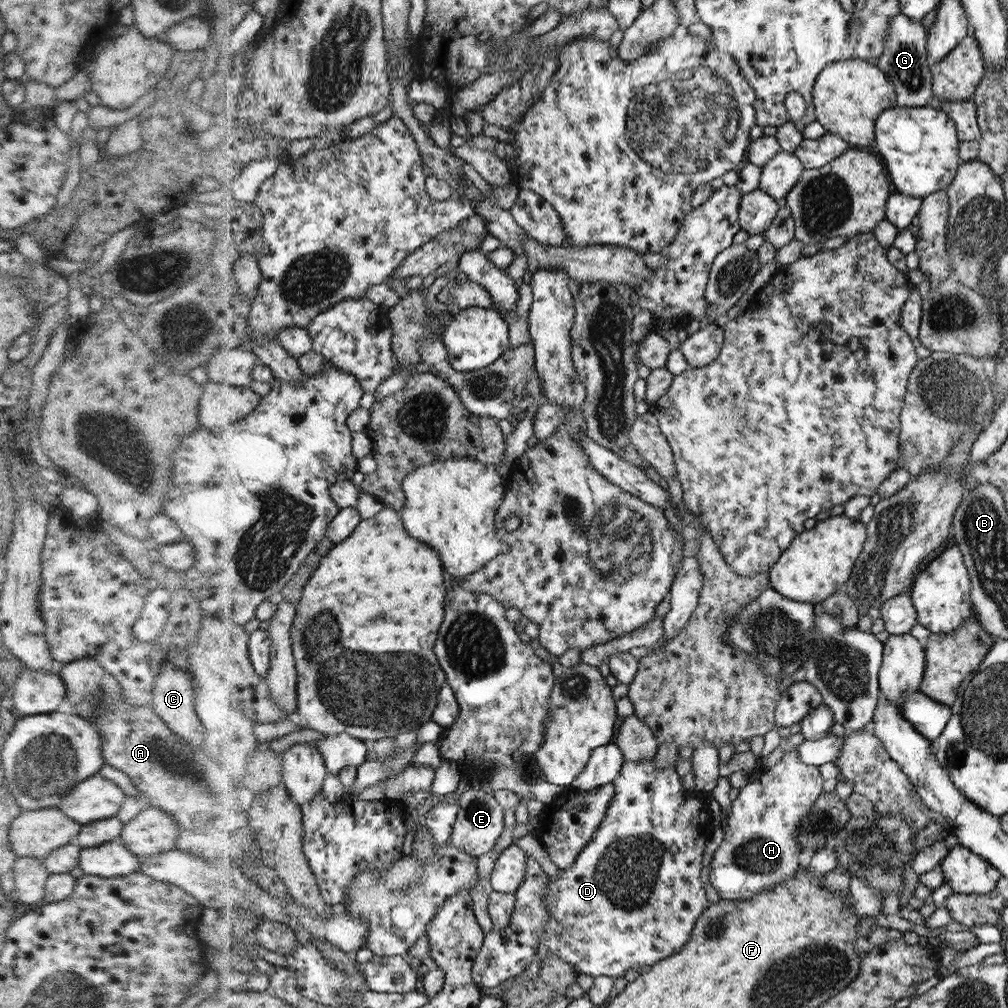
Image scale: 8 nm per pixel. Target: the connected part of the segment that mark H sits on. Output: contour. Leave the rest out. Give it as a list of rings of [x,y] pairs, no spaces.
[[[797,750],[784,752],[780,761],[772,767],[760,765],[756,772],[749,773],[747,784],[739,788],[737,798],[732,801],[732,814],[727,820],[726,833],[723,841],[715,851],[709,869],[712,886],[717,890],[720,899],[746,900],[757,896],[769,886],[789,880],[798,872],[800,865],[801,846],[797,841],[800,823],[806,819],[812,805],[823,793],[824,779],[818,767],[802,762]]]

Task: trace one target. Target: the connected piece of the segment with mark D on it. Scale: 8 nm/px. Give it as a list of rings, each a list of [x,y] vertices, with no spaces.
[[[653,758],[648,760],[639,760],[638,762],[625,762],[622,765],[621,771],[619,772],[618,778],[614,780],[615,784],[615,797],[611,801],[609,805],[609,810],[606,811],[606,819],[602,822],[602,826],[597,830],[593,840],[589,842],[588,845],[585,846],[584,849],[581,850],[581,854],[577,858],[575,858],[575,862],[573,862],[572,866],[569,868],[560,869],[560,875],[556,877],[556,879],[551,879],[547,888],[547,896],[545,896],[545,901],[547,902],[547,909],[551,912],[551,920],[545,924],[545,931],[543,934],[543,938],[541,938],[541,942],[546,945],[548,948],[548,954],[556,954],[556,956],[560,956],[560,959],[564,959],[566,962],[569,962],[571,965],[574,965],[579,971],[582,971],[582,974],[590,974],[590,976],[609,976],[610,978],[616,979],[617,977],[622,977],[630,968],[641,968],[644,970],[645,967],[651,967],[652,965],[656,965],[658,961],[665,960],[672,956],[672,954],[676,954],[684,948],[686,944],[688,944],[690,938],[693,934],[694,925],[697,924],[699,918],[701,918],[701,914],[705,912],[706,909],[709,908],[711,902],[706,900],[706,892],[704,892],[704,888],[702,888],[702,882],[700,882],[700,868],[702,868],[702,850],[704,850],[704,846],[706,846],[706,842],[708,842],[708,838],[712,832],[712,826],[710,826],[710,810],[708,801],[706,801],[706,796],[708,791],[684,791],[682,788],[682,783],[678,774],[675,771],[675,766],[670,765],[666,769],[658,769],[656,767],[656,763],[654,763]]]

